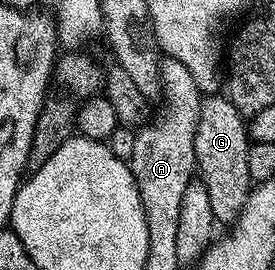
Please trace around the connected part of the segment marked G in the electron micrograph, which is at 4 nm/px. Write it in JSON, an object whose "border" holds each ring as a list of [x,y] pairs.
{"border":[[[205,96],[200,103],[196,134],[192,138],[198,173],[206,187],[206,195],[210,195],[210,211],[214,211],[221,226],[231,226],[239,219],[244,204],[248,202],[248,194],[254,188],[248,158],[250,138],[245,118],[240,116],[236,105],[227,96]]]}

